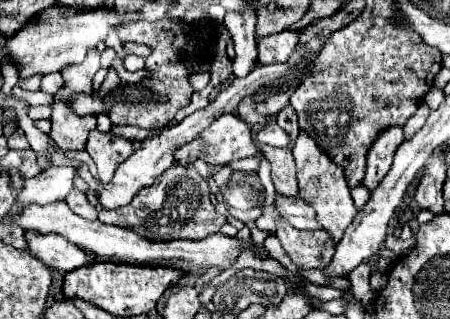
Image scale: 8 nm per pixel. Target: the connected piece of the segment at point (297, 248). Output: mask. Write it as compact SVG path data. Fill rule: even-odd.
M287 220L277 222L277 238L281 240L285 252L299 268L317 268L325 270L325 266L333 258L335 244L323 230L295 230Z

